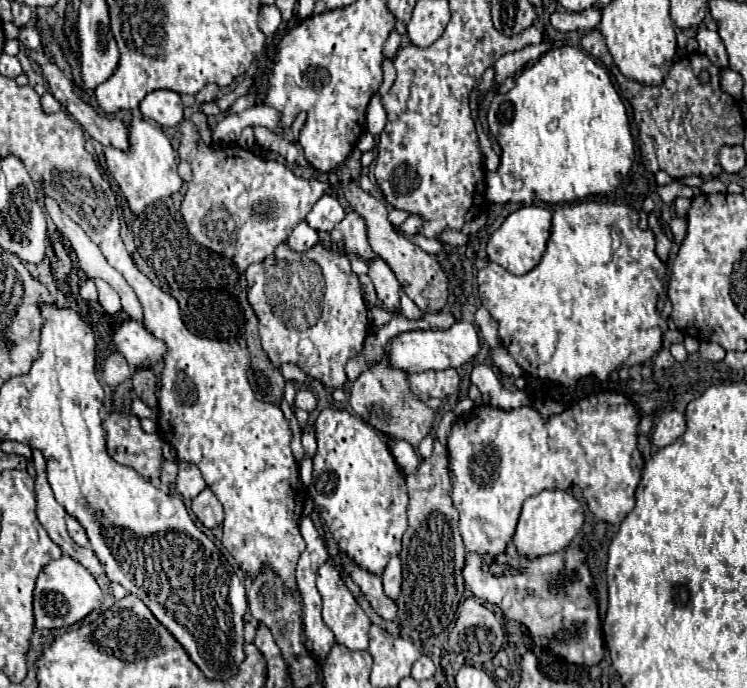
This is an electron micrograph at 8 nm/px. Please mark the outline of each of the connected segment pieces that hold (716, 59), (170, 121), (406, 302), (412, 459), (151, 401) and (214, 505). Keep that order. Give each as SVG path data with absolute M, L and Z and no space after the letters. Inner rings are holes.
M698 28L696 40L700 44L700 52L706 54L712 64L716 64L722 70L728 68L728 54L726 54L726 48L724 48L718 32L712 32L712 30L706 30L706 28Z
M154 90L140 102L142 116L154 120L164 128L176 128L184 120L182 110L184 106L180 94L172 90Z
M404 290L400 292L400 312L404 312L404 316L422 316L418 306L404 294Z
M390 438L390 440L388 440L388 446L390 446L392 456L394 456L396 462L400 464L400 468L404 470L404 474L416 470L416 466L418 466L420 460L418 460L418 454L416 454L416 450L412 448L412 444L408 444L406 440L400 440L400 438Z
M138 370L132 376L132 388L134 388L134 392L150 408L156 408L156 396L154 396L156 384L158 384L158 380L156 380L156 376L154 376L152 370L150 370L150 376L148 376L148 370Z
M204 488L194 500L192 500L192 512L206 528L216 528L224 520L224 510L220 500L210 488Z

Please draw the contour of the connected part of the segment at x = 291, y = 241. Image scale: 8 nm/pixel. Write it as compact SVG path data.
M302 220L302 222L292 230L292 234L290 234L288 240L286 240L286 244L288 244L292 250L296 250L296 252L306 252L306 250L310 250L316 242L318 242L318 232L316 232L314 228L310 228L306 220Z

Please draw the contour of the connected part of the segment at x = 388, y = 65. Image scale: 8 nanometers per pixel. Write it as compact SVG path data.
M386 58L386 60L382 62L382 70L383 81L382 86L380 86L380 96L387 94L390 88L392 88L392 84L394 84L394 80L396 80L396 70L394 70L390 58Z

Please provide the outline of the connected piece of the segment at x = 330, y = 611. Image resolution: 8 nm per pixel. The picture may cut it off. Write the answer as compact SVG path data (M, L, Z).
M330 560L328 564L324 564L320 570L318 570L318 590L322 594L322 600L324 600L324 608L322 608L322 618L324 618L324 624L334 632L334 638L336 638L336 644L342 644L350 650L366 650L368 648L368 628L370 628L370 620L368 616L364 614L364 610L360 608L360 604L354 600L354 596L350 594L350 590L346 588L346 584L342 582L334 562Z

